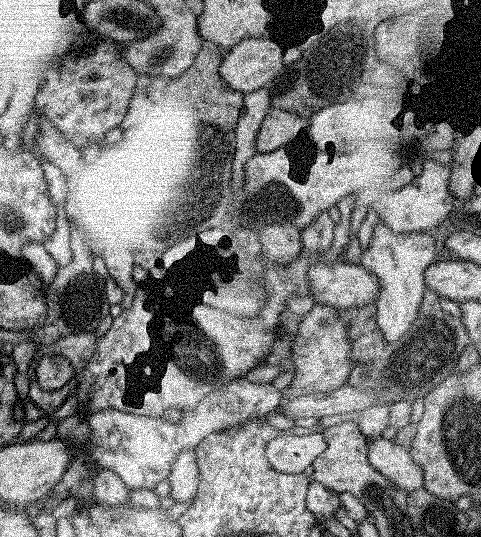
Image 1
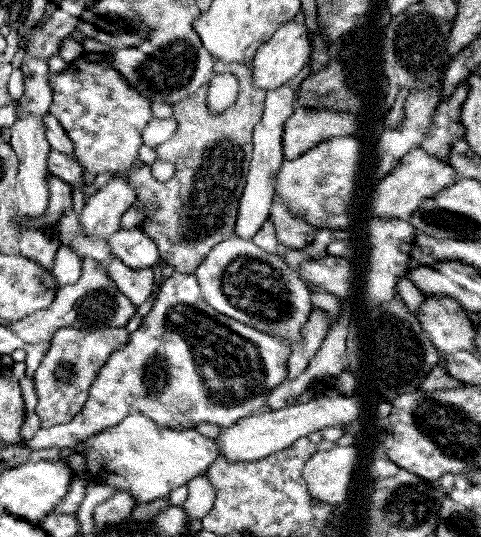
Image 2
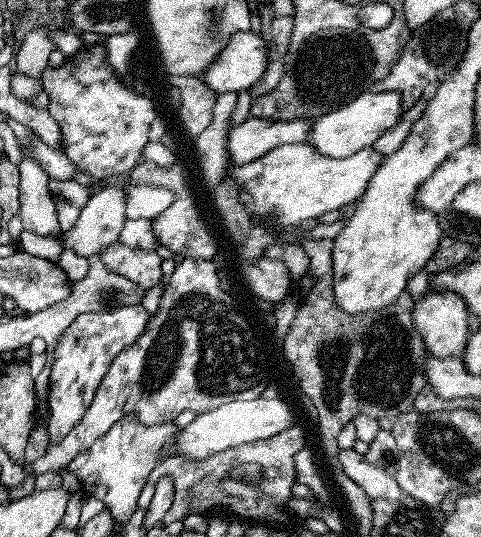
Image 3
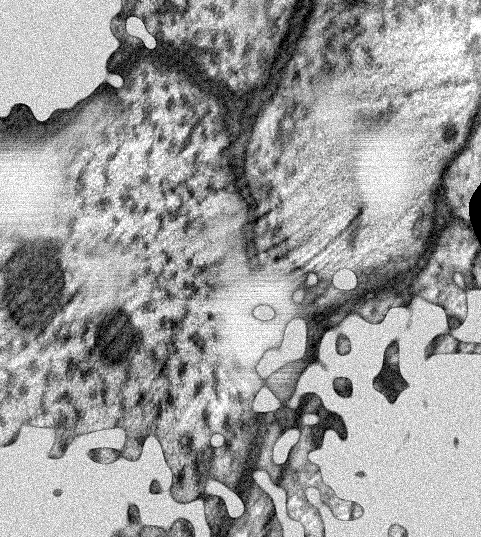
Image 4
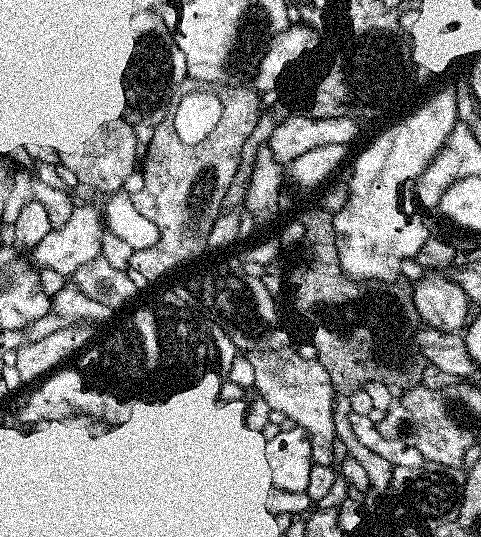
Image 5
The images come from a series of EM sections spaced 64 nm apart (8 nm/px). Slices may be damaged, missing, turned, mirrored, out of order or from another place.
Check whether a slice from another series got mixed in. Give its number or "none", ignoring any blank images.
4

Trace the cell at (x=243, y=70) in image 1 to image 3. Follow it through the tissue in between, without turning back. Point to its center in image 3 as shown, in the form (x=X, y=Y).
(x=243, y=64)

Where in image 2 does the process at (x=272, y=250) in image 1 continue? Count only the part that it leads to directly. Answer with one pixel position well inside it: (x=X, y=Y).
(x=294, y=233)

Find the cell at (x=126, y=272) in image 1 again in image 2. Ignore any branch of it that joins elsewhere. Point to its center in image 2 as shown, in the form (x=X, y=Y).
(x=137, y=250)

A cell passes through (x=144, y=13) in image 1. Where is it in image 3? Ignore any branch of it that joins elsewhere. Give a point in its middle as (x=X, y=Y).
(x=104, y=10)

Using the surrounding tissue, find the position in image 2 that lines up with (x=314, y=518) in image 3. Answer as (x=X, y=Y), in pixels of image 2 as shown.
(x=323, y=529)

